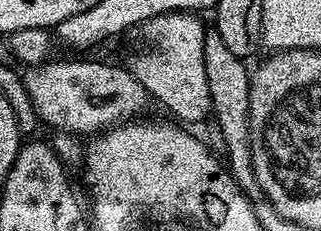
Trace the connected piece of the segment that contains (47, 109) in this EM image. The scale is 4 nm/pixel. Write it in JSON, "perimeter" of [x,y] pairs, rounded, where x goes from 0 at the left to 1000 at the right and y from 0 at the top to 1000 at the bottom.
{"perimeter":[[[150,260],[131,286],[103,286],[69,307],[78,394],[100,424],[112,502],[137,550],[165,545],[178,571],[224,589],[299,584],[330,571],[352,545],[377,545],[436,506],[433,494],[464,446],[458,385],[421,342],[393,281],[355,286],[346,268],[171,268]]]}

